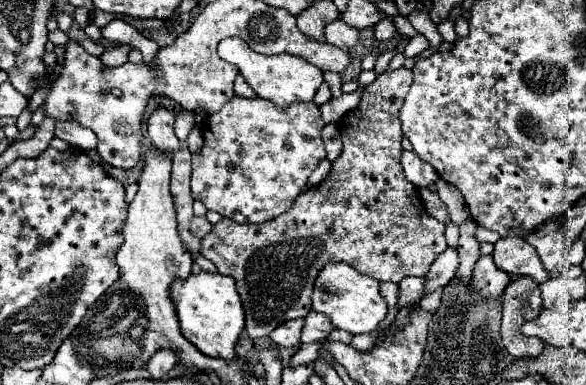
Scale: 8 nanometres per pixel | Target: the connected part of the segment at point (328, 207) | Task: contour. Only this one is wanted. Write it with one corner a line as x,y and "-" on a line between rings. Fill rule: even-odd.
401,67
397,71
381,73
371,85
365,87
357,109
343,115
343,119
337,123
337,127
341,127
343,149
333,161
329,177
301,193
289,211
257,225
239,225
231,219
221,219
217,225
213,225
211,233
203,237
201,255
213,261
221,275
231,275
237,283
237,293
245,309
245,331
251,339
267,337
281,323
305,317
311,311
311,291
315,279
319,271
331,261
345,261
359,273
371,275
379,281
399,283
409,275
423,277
435,257
447,249
445,225
427,213
417,187
407,181
399,163
399,109
411,87
411,81
413,73

